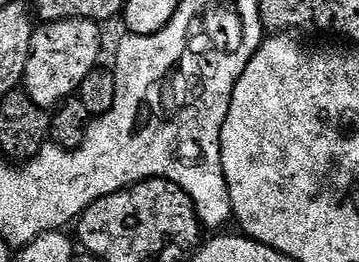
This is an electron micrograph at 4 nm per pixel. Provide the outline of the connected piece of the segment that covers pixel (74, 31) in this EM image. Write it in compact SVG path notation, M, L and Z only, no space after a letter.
M65 19L64 21L48 21L36 28L31 40L29 51L29 63L25 67L25 75L21 82L22 88L26 90L29 99L41 108L50 110L58 106L69 97L76 96L85 83L85 75L93 71L100 64L99 56L103 53L103 33L100 22L89 19Z

